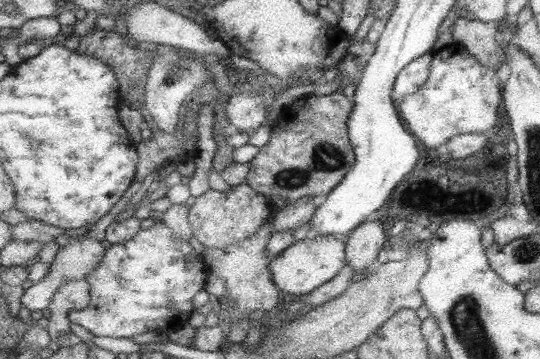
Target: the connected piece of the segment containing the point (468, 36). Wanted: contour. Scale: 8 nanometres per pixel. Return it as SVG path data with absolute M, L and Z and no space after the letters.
M458 18L451 26L456 42L465 44L467 50L481 59L483 66L498 69L502 65L501 32L498 24L482 20Z

